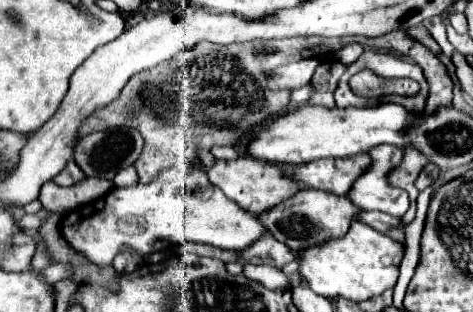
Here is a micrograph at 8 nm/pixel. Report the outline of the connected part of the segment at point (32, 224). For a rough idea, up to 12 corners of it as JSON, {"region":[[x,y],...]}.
{"region":[[46,210],[38,214],[18,216],[20,230],[36,230],[46,216]]}

